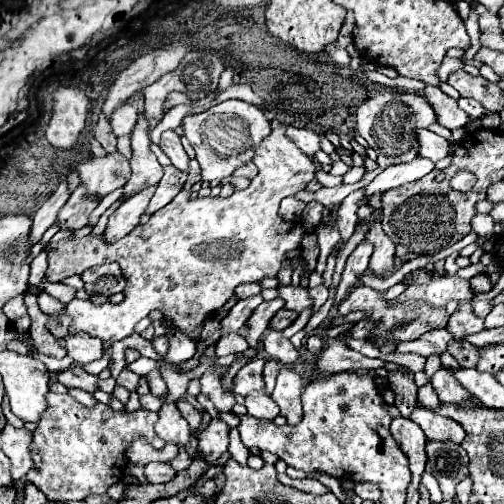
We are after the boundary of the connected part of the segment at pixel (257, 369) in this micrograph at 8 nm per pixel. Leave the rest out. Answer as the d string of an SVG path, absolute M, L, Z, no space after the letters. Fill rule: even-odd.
M254 359L250 363L246 363L238 375L234 377L234 393L238 395L248 395L252 391L258 391L264 387L264 379L262 379L262 367L264 367L264 359Z

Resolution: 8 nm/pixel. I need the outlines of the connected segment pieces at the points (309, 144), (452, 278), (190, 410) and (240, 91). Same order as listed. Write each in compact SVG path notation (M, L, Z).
M286 127L286 137L292 139L300 151L304 151L306 157L314 157L314 153L320 149L320 135L316 131L310 131L310 129L296 129L296 127Z
M442 275L442 277L432 277L430 283L424 283L424 285L410 285L396 301L426 299L432 307L446 307L450 299L462 301L472 297L474 297L474 291L470 287L470 281L460 279L458 275Z
M180 399L180 401L176 401L176 405L178 405L178 409L180 409L180 413L186 417L186 421L188 421L188 425L190 425L190 431L192 433L196 433L198 429L200 429L200 423L202 423L202 415L190 405L190 403L186 403L184 399Z
M234 84L219 94L219 96L209 103L214 106L228 99L240 99L256 106L265 106L265 100L259 97L248 85Z

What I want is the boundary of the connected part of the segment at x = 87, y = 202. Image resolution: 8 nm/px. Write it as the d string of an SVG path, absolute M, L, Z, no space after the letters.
M78 185L78 189L74 189L74 193L70 195L68 203L62 207L60 215L58 215L58 223L62 229L80 229L88 223L90 213L98 207L100 199L90 199L90 195L86 195L86 187Z

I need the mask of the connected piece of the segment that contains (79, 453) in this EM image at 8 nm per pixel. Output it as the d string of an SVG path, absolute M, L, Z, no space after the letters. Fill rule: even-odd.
M46 393L46 411L42 415L42 419L38 421L38 427L34 431L34 441L30 445L30 453L32 453L32 461L34 467L28 471L26 479L30 483L34 483L46 497L48 501L72 501L72 499L86 499L90 495L102 495L106 493L106 489L110 485L114 485L116 481L120 481L128 469L128 457L126 457L126 449L132 445L132 441L136 439L146 439L154 449L164 449L164 441L158 439L158 435L154 433L154 423L158 421L158 413L152 411L134 411L134 413L126 413L126 411L112 411L110 405L102 405L96 403L94 407L84 407L82 403L78 403L72 395L64 393Z

